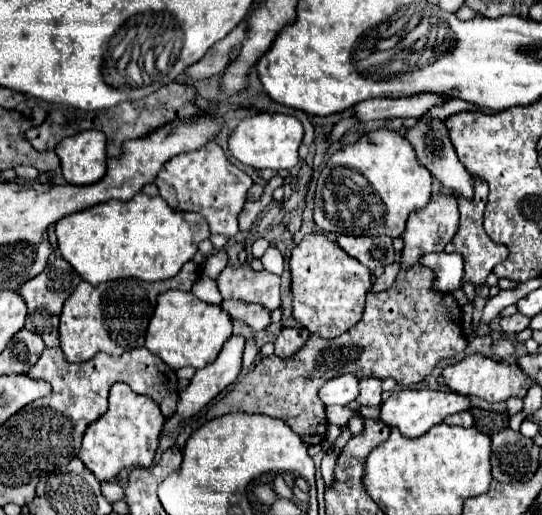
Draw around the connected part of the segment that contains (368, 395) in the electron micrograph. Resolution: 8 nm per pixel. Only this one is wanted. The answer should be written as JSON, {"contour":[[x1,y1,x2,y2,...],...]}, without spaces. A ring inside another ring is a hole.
{"contour":[[360,378,360,406,380,406,380,394,382,394,382,382,378,378]]}

